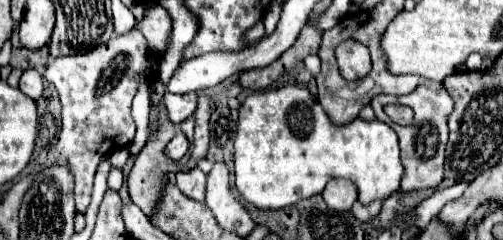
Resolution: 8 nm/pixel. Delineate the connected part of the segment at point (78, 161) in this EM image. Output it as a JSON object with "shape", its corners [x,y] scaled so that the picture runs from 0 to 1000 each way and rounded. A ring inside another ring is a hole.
{"shape":[[[278,125],[227,150],[167,225],[107,242],[91,267],[83,317],[115,367],[123,417],[123,542],[115,592],[99,617],[72,725],[115,683],[135,692],[147,725],[147,825],[159,892],[171,892],[171,867],[179,858],[183,758],[199,667],[211,658],[227,617],[243,617],[266,575],[270,517],[258,450],[274,367],[278,283],[290,267],[302,267],[306,283],[310,242],[298,225],[294,175]]]}

